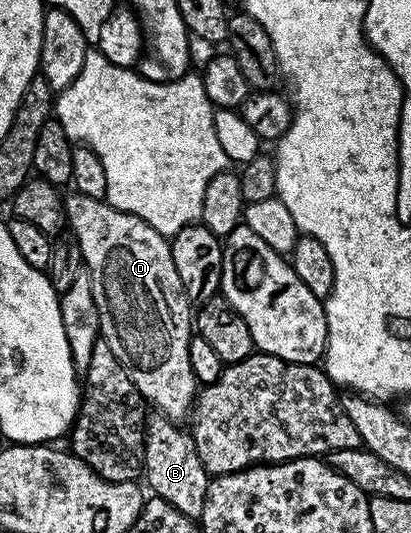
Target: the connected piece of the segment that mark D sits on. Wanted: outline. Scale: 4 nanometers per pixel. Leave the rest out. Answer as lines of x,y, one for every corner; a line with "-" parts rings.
70,192
64,195
64,199
65,221
91,280
101,338
111,348
115,360
123,364
135,388
150,407
155,406
153,408
172,420
188,419
199,393
197,377
191,372
189,351
189,342
195,337
195,314
185,294
183,280
179,280
179,272
175,272
170,239
155,232
155,228
139,216
117,210
100,198

